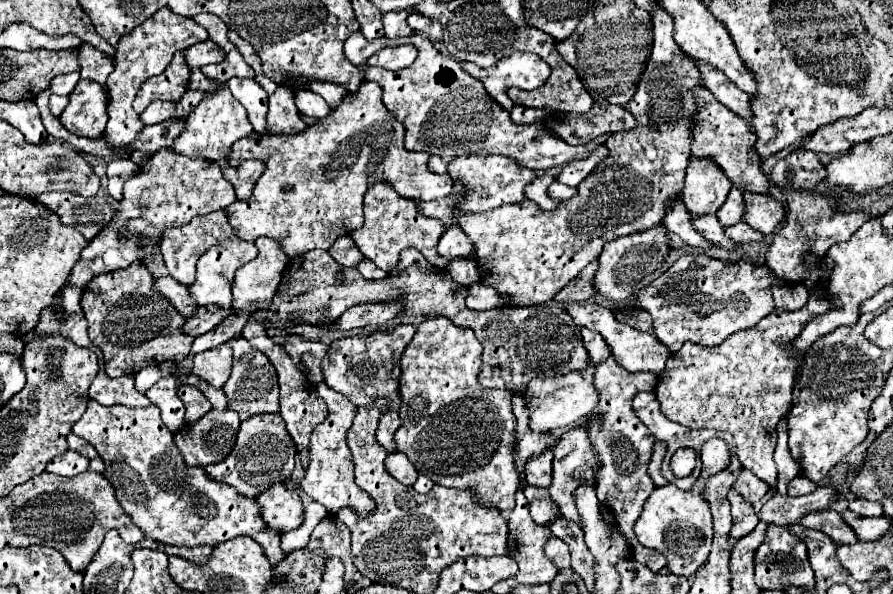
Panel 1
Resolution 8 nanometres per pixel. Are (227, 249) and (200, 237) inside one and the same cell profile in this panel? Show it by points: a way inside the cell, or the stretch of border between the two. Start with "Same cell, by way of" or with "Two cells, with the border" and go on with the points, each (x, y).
Two cells, with the border (189, 287), (196, 279), (196, 266), (202, 254), (210, 246), (214, 246), (214, 244), (222, 240), (238, 236)

